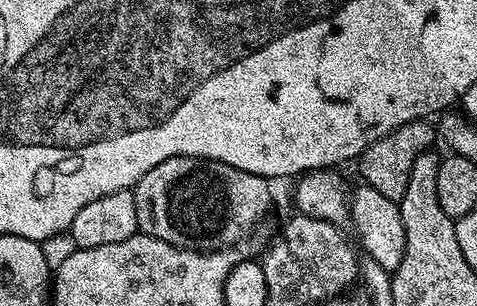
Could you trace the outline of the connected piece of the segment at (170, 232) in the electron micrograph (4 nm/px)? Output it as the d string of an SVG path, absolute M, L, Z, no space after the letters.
M172 157L163 163L159 163L159 167L151 167L151 171L147 171L147 175L143 175L133 186L133 198L135 199L135 215L137 216L137 228L142 233L151 235L155 239L159 239L163 243L171 243L180 249L196 249L199 253L212 253L215 249L228 249L236 246L237 241L244 233L249 233L261 221L261 216L269 209L269 185L270 182L264 177L255 175L251 171L239 171L239 167L231 167L222 161L207 161L204 157Z

